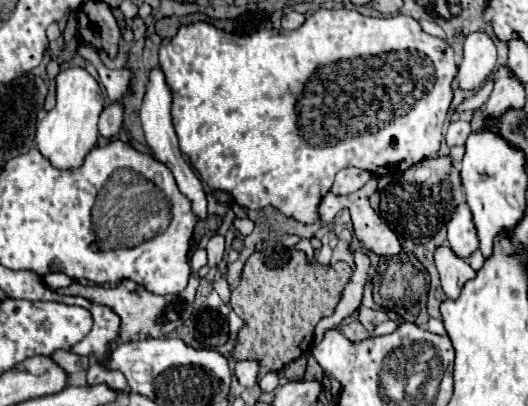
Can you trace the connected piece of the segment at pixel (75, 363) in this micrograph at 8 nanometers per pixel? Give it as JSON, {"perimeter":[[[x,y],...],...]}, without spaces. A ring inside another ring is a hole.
{"perimeter":[[[56,349],[56,351],[50,355],[50,359],[52,359],[58,367],[62,367],[68,375],[88,369],[88,357],[76,357],[74,353],[68,353],[68,351],[64,351],[64,349]]]}

